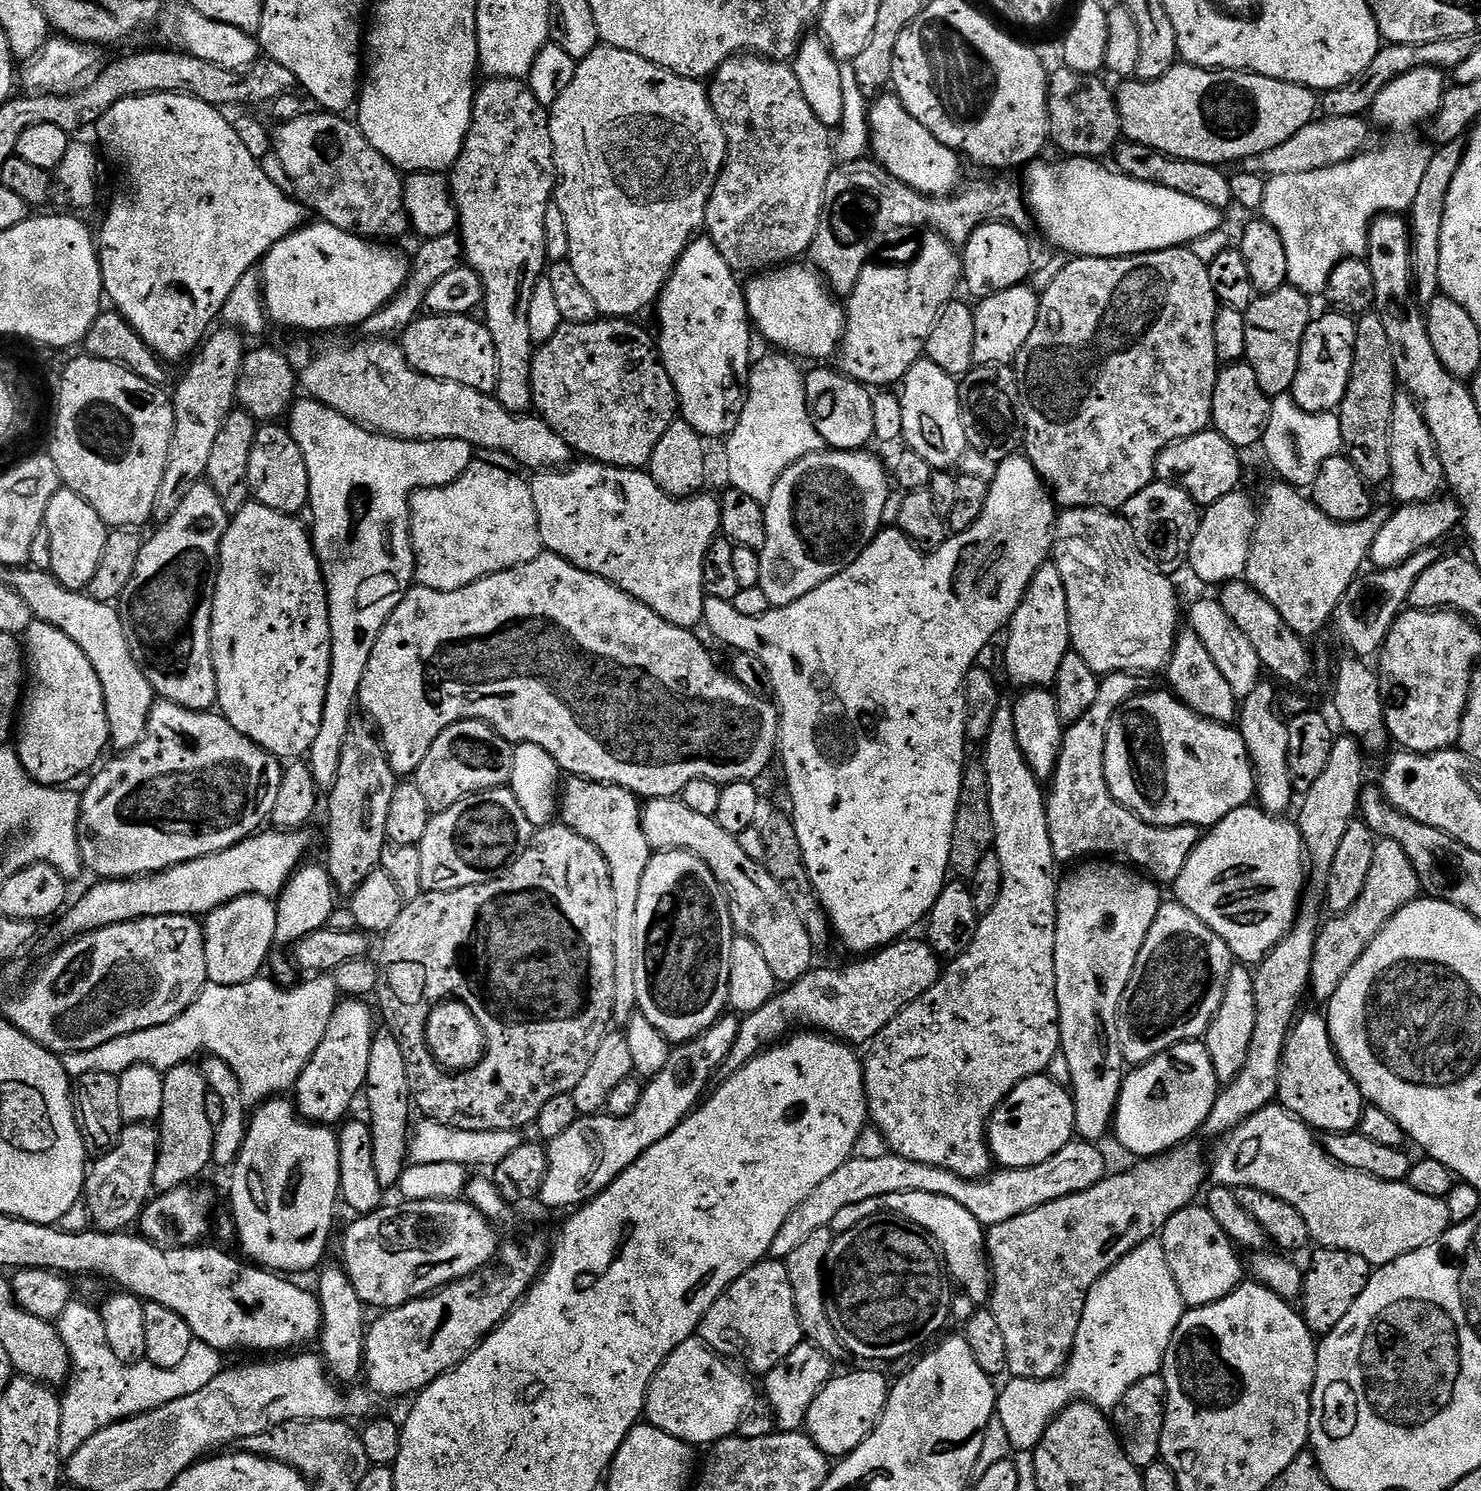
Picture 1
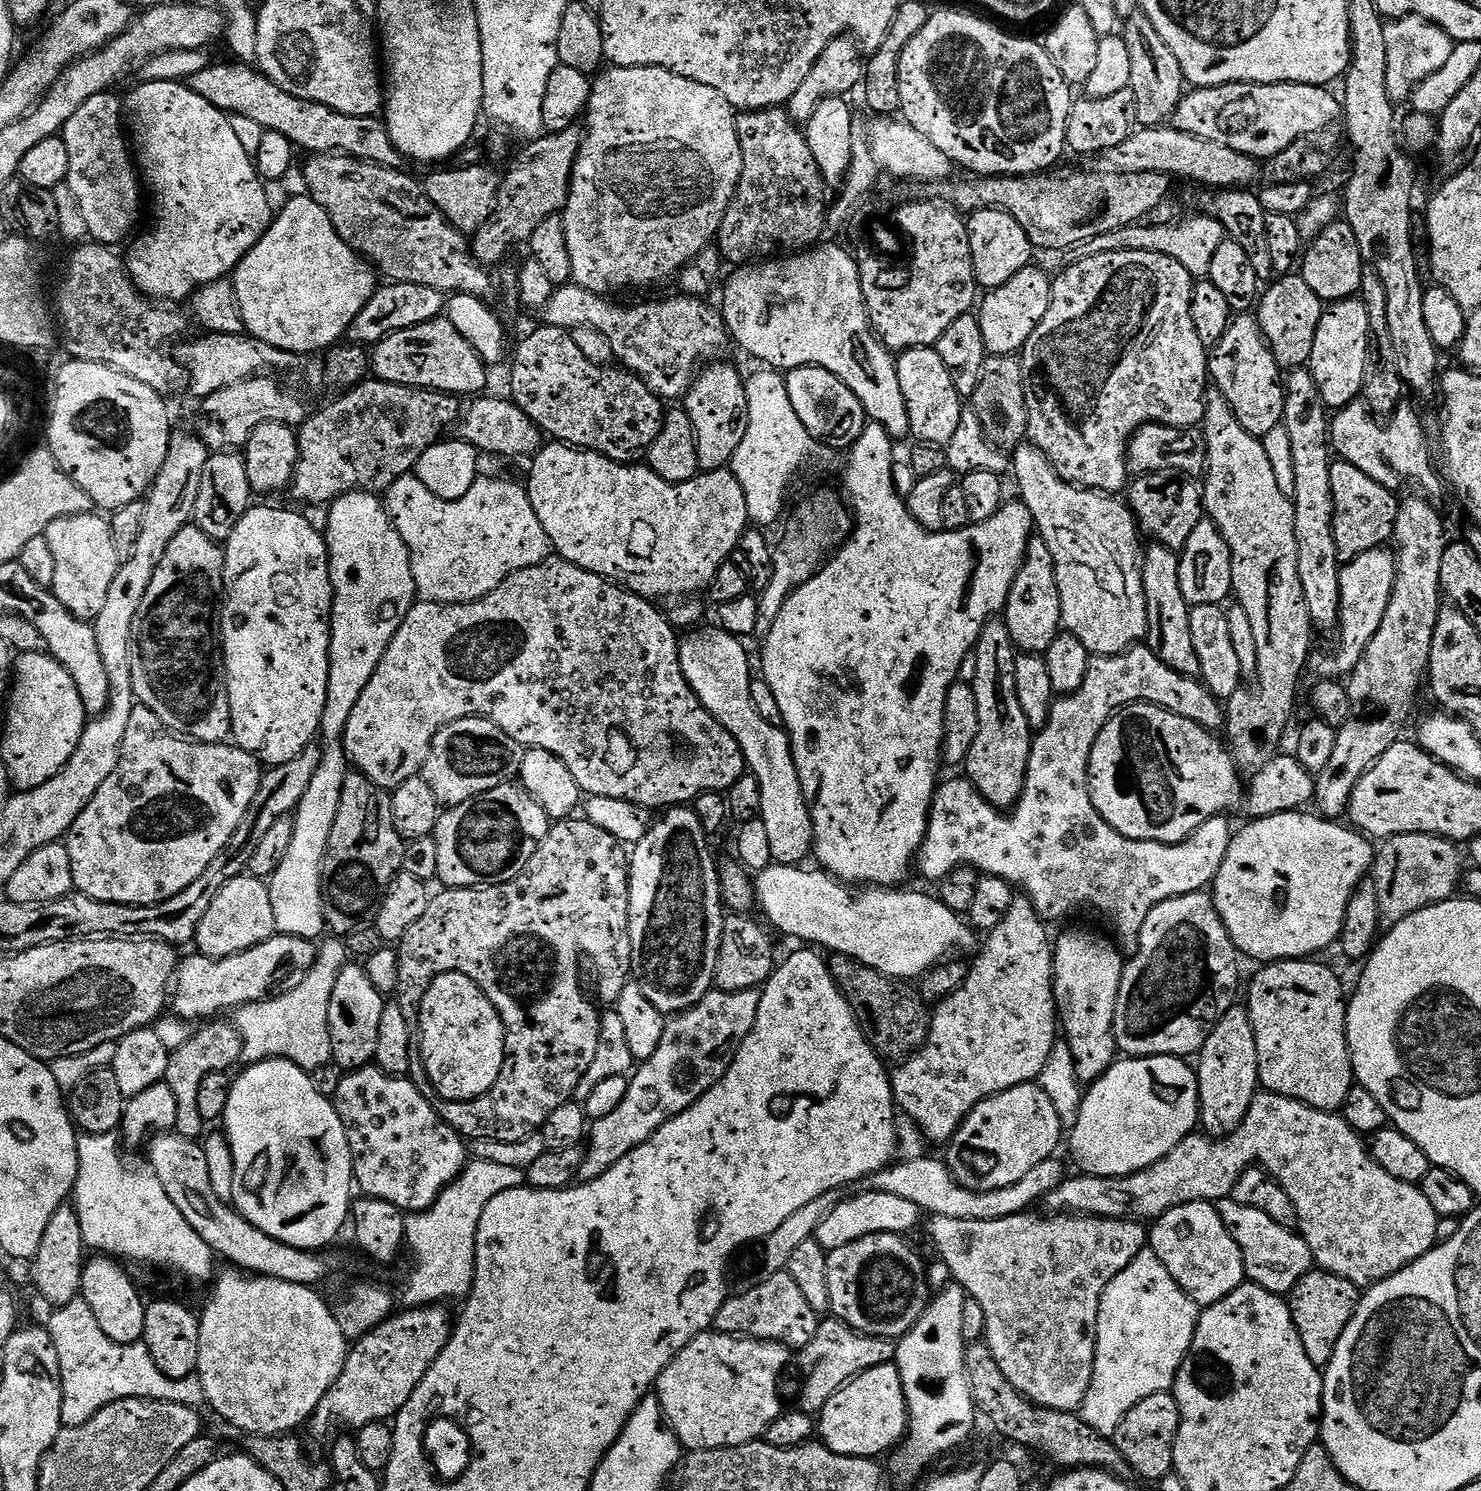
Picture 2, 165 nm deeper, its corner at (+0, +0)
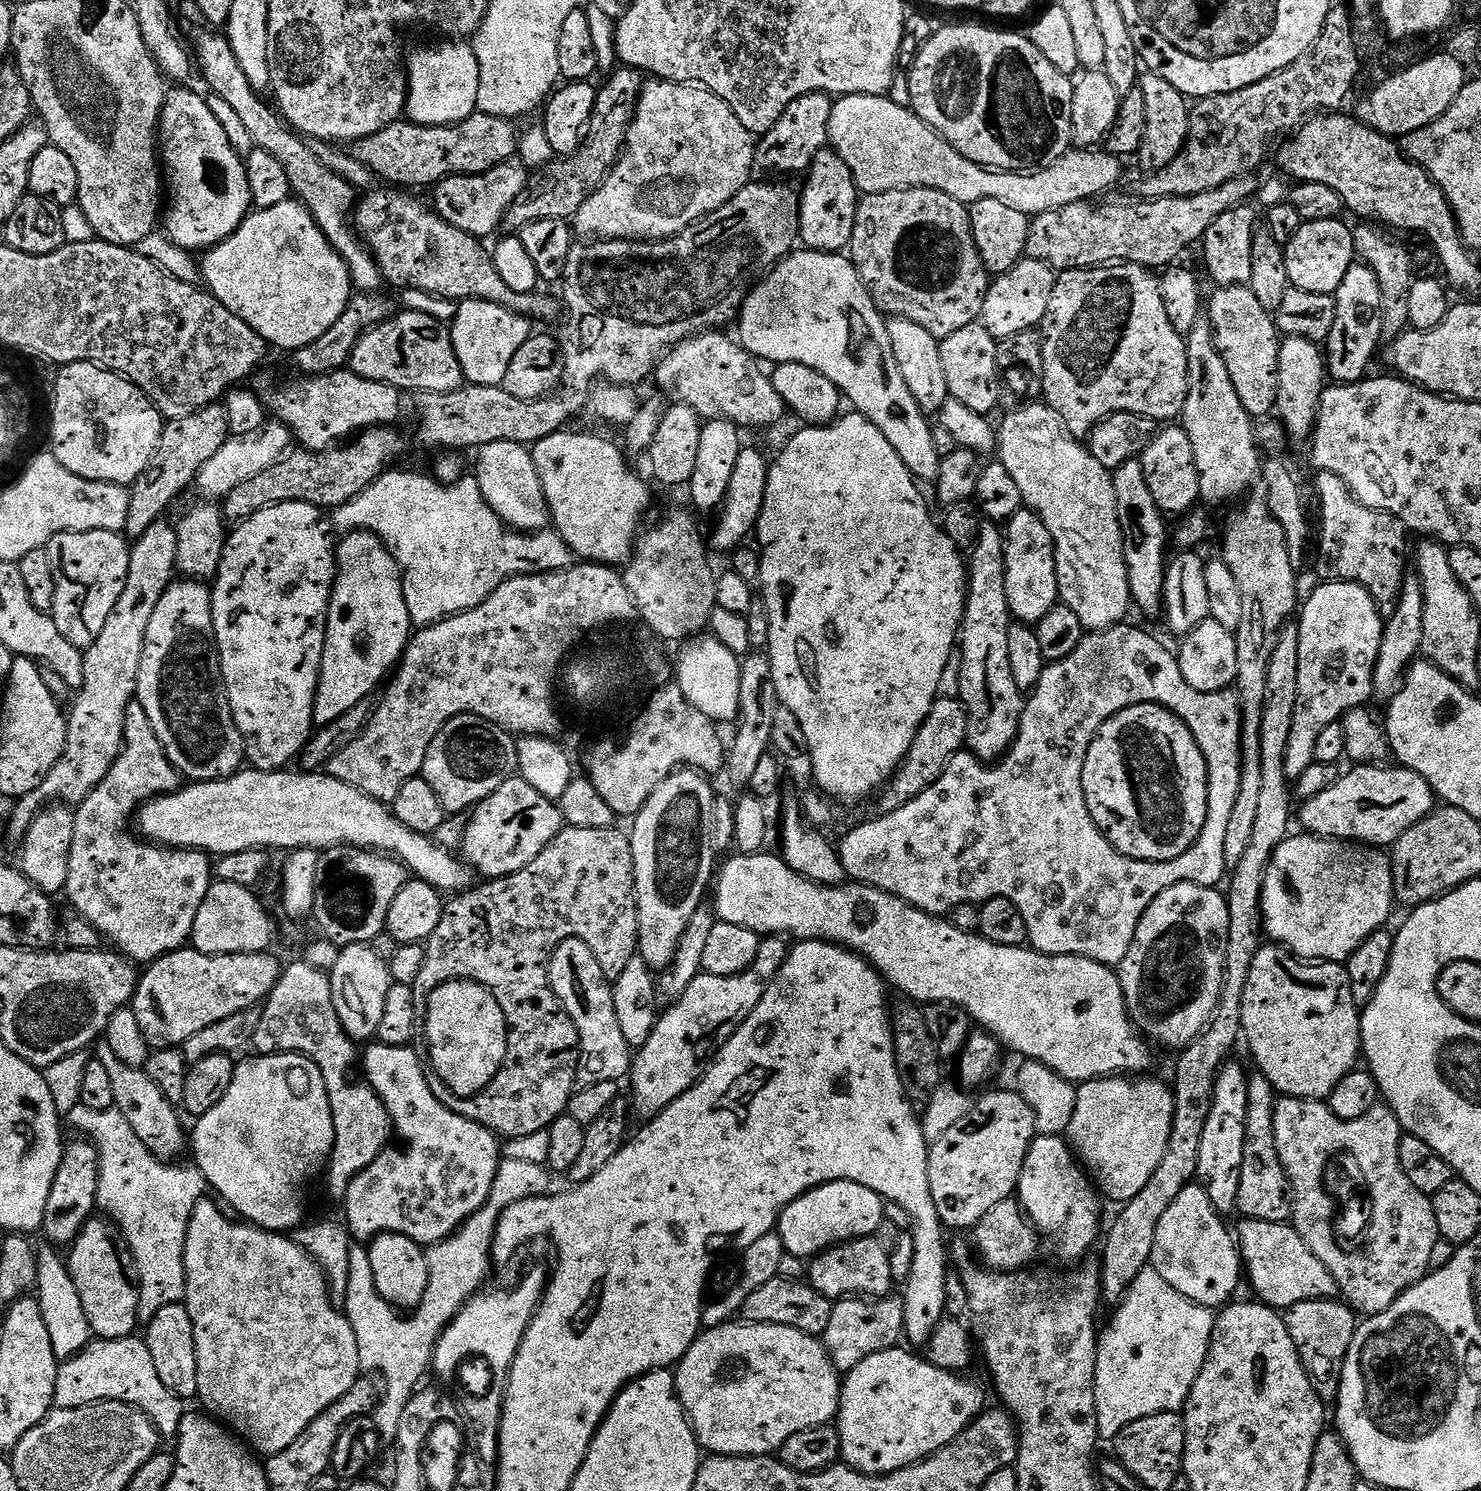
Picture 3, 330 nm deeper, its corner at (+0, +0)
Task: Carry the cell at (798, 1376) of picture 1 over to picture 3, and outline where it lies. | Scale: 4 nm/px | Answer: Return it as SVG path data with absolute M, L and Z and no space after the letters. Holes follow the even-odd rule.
M889 1294L879 1298L845 1298L833 1303L830 1326L826 1326L822 1343L837 1372L847 1374L870 1354L897 1347L905 1339L906 1310L899 1295Z

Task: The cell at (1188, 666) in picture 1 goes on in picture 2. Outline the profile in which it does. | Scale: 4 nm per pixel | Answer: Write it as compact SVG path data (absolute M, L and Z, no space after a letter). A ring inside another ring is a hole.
M1155 542L1147 545L1142 556L1142 590L1146 594L1146 622L1148 634L1146 647L1170 670L1183 676L1199 677L1198 654L1194 650L1194 637L1190 634L1192 608L1182 598L1180 558L1166 546Z

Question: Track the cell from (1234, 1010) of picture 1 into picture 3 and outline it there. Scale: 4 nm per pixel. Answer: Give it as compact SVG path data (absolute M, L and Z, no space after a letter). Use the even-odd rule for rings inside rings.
M1229 1062L1221 1068L1218 1078L1214 1082L1214 1094L1210 1106L1210 1118L1206 1120L1206 1130L1202 1132L1202 1150L1196 1171L1196 1180L1200 1187L1206 1190L1210 1202L1221 1214L1236 1212L1238 1202L1238 1182L1242 1178L1242 1150L1246 1146L1246 1106L1248 1105L1249 1073L1244 1073L1244 1068L1235 1062Z

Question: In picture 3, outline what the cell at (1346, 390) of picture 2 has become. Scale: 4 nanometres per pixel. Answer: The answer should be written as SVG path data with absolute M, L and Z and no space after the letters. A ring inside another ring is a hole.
M1359 262L1352 264L1350 270L1346 270L1346 278L1342 278L1342 286L1338 286L1335 298L1334 330L1330 330L1330 338L1326 342L1326 372L1335 383L1359 384L1369 375L1368 367L1376 356L1376 347L1382 344L1382 290L1378 288L1374 270Z

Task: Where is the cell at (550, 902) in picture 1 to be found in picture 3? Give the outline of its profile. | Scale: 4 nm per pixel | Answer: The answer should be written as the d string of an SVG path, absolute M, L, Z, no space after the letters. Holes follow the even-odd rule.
M565 826L556 835L554 842L550 842L550 846L546 846L546 850L542 850L542 854L538 854L538 858L534 858L534 862L530 862L530 866L526 866L509 876L504 876L500 880L488 880L481 884L484 884L481 888L469 887L467 890L453 895L445 903L442 922L438 922L438 930L434 930L434 934L426 941L422 974L418 974L418 978L411 986L414 990L414 1010L417 1014L426 1012L431 992L437 990L440 984L448 983L451 980L472 980L474 983L485 987L498 1000L508 1023L508 1052L505 1055L504 1064L497 1072L497 1076L477 1096L464 1099L452 1093L443 1081L437 1078L430 1079L430 1090L434 1094L434 1098L438 1098L438 1102L442 1102L450 1110L454 1110L454 1114L458 1114L470 1122L478 1122L486 1130L494 1133L501 1141L511 1142L518 1138L526 1138L530 1134L547 1132L559 1116L567 1113L570 1098L578 1087L576 1071L580 1068L580 1039L570 1014L566 1014L566 1010L560 1005L560 999L556 997L548 981L548 964L552 960L552 951L563 940L570 938L578 938L582 942L586 942L586 946L590 946L590 950L594 950L594 958L598 958L598 966L602 966L602 974L606 974L609 982L616 981L618 974L622 974L622 970L626 970L626 965L631 960L637 959L640 947L640 927L638 926L638 906L636 905L632 838L625 829L623 832L620 826L613 826L606 830L578 830Z

